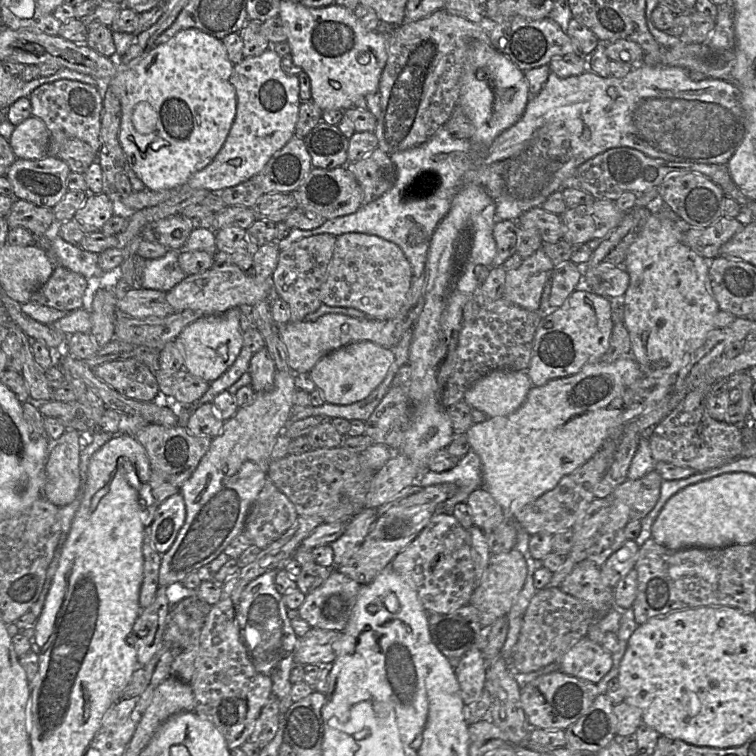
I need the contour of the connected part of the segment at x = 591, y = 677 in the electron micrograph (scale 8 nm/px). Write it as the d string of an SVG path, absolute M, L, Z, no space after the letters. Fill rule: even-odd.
M583 637L559 660L560 671L597 684L612 668L612 654L602 644Z

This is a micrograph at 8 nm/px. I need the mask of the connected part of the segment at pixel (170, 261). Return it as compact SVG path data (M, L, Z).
M168 249L161 258L145 259L140 287L167 292L181 282L187 275L178 264L179 253Z

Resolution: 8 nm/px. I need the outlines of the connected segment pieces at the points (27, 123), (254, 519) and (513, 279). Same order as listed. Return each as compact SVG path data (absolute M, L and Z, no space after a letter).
M31 116L15 126L8 142L16 158L38 160L48 155L50 133L43 121Z
M266 478L246 516L244 533L252 546L262 550L281 537L297 517L294 504Z
M541 246L534 254L524 259L518 268L507 270L503 297L521 308L537 311L544 286L551 278L553 270L554 265Z

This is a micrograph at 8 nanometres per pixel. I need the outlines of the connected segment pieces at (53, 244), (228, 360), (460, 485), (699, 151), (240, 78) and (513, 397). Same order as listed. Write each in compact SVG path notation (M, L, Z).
M54 220L43 235L58 264L81 274L88 282L89 278L101 277L105 271L98 265L99 254L83 250L78 245L66 242L58 233L59 223L61 222Z
M241 309L199 317L187 325L175 339L182 350L184 369L209 383L219 378L236 360L243 347Z
M472 449L460 458L455 467L443 472L427 471L418 475L412 485L431 486L449 483L455 487L452 497L438 504L437 512L452 514L458 503L466 502L469 495L482 487L482 463L481 459Z
M638 64L634 66L631 71L623 78L614 78L611 76L604 78L588 70L580 75L560 78L555 73L551 72L541 91L537 95L530 97L522 117L513 126L502 132L490 146L479 147L476 146L470 139L454 138L445 127L440 127L425 143L390 155L392 162L396 166L397 179L394 186L381 197L368 204L363 204L356 212L352 214L326 220L318 228L312 230L291 229L289 235L286 238L276 242L277 246L280 251L283 251L293 242L319 234L330 234L335 237L346 233L364 233L368 235L376 235L399 246L411 264L413 277L419 277L425 273L427 255L435 229L449 212L452 200L457 192L463 186L469 183L477 183L481 185L494 200L496 205L495 216L497 221L517 221L517 219L524 212L534 207L541 207L542 203L549 197L549 195L557 190L562 189L563 181L567 179L576 168L578 168L587 160L612 148L634 148L649 157L661 158L666 161L726 165L741 144L745 135L745 113L740 101L740 89L732 81L728 80L706 78L701 81L693 81L689 78L688 71L689 70L682 67L669 67L662 65L649 66L645 64Z
M271 47L258 56L243 58L240 63L235 64L230 82L236 93L236 115L228 136L214 159L190 177L183 187L219 193L226 188L248 181L257 175L270 158L283 148L294 135L301 102L298 76L286 74L282 70L281 57Z
M494 370L479 379L465 393L463 400L488 417L515 412L534 387L527 370Z

